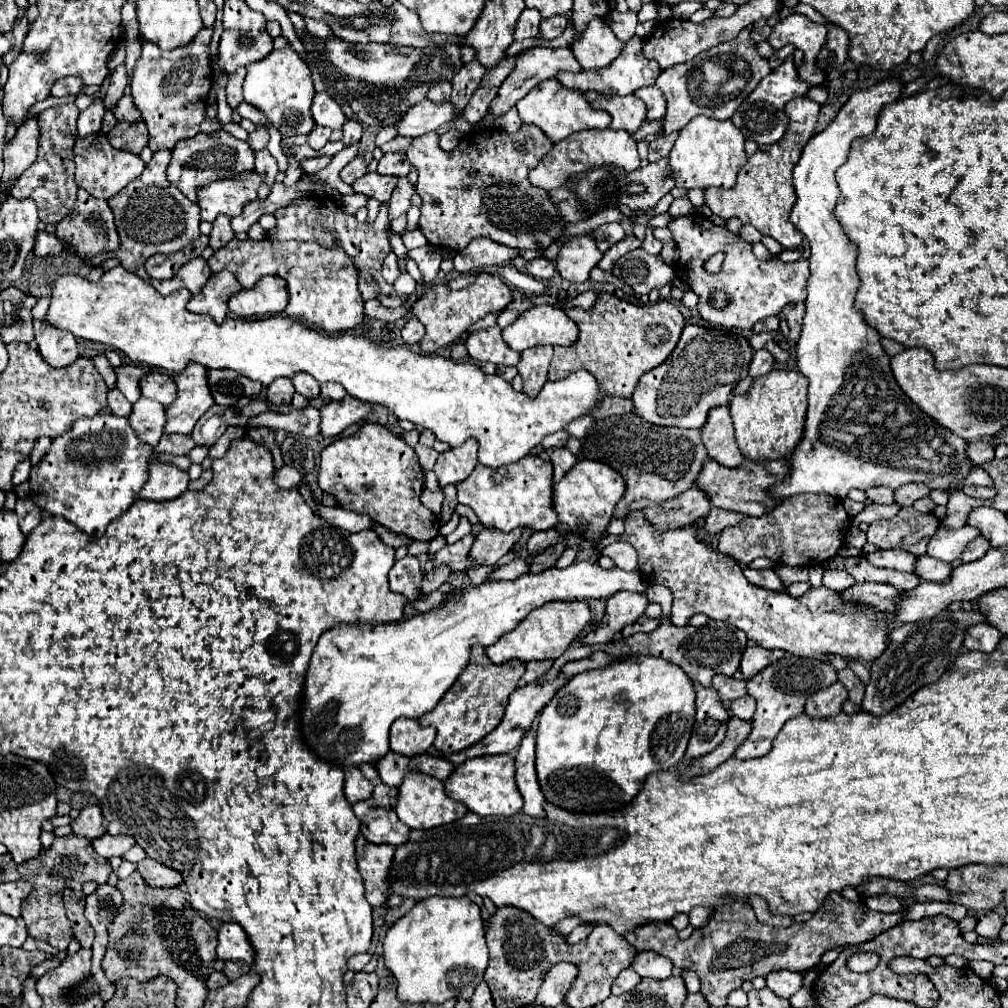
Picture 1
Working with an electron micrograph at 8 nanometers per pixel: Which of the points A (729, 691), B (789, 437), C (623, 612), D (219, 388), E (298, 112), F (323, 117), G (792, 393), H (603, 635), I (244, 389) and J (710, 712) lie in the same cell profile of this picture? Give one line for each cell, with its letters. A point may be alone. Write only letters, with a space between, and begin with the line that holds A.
A
B G
C H
D I
E
F
J

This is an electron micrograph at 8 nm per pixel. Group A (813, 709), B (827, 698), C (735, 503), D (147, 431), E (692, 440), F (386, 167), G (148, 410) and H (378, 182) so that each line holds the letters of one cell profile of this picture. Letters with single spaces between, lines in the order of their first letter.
A B
C
D G
E
F
H

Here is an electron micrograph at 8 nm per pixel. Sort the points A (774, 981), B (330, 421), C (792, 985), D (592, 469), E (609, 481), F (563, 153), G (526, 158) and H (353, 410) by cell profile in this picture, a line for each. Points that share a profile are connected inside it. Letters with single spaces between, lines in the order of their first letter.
A C
B H
D E
F
G

